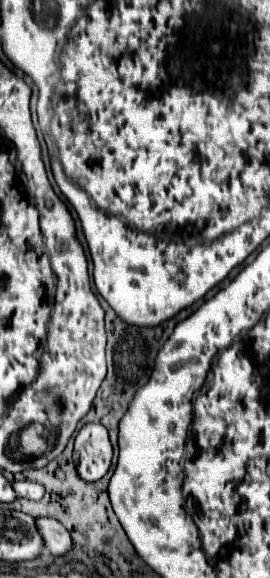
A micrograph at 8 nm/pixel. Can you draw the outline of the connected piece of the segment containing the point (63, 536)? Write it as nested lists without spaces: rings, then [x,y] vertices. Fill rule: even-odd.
[[[35,518],[37,530],[43,538],[45,550],[49,550],[55,556],[61,556],[65,552],[69,552],[71,548],[71,536],[69,532],[63,528],[63,524],[59,524],[53,518]]]

